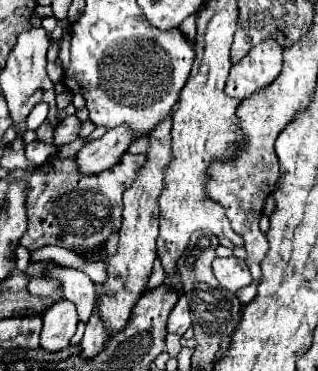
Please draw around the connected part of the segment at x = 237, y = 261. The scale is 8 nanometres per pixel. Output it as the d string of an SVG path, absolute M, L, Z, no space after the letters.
M236 256L216 258L212 262L212 268L214 268L214 276L220 282L220 286L230 292L236 292L252 282L248 264L242 258L236 258Z

